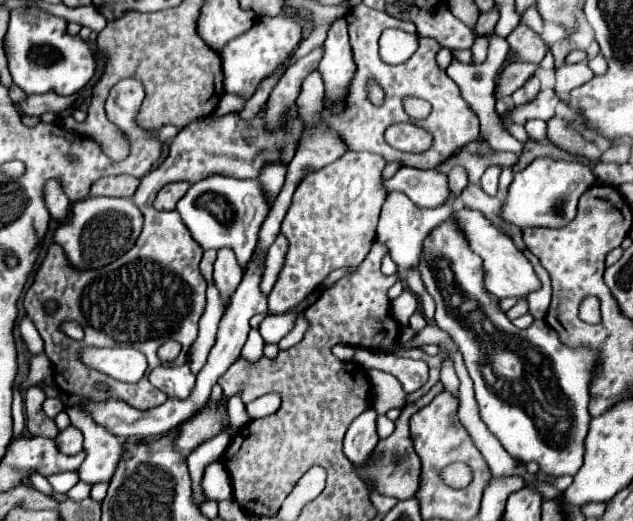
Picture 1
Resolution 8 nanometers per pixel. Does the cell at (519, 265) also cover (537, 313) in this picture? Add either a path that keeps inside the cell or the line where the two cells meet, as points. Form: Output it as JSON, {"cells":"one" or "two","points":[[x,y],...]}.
{"cells":"two","points":[[523,252],[527,260],[533,265],[542,285],[541,289],[529,293],[526,298]]}

